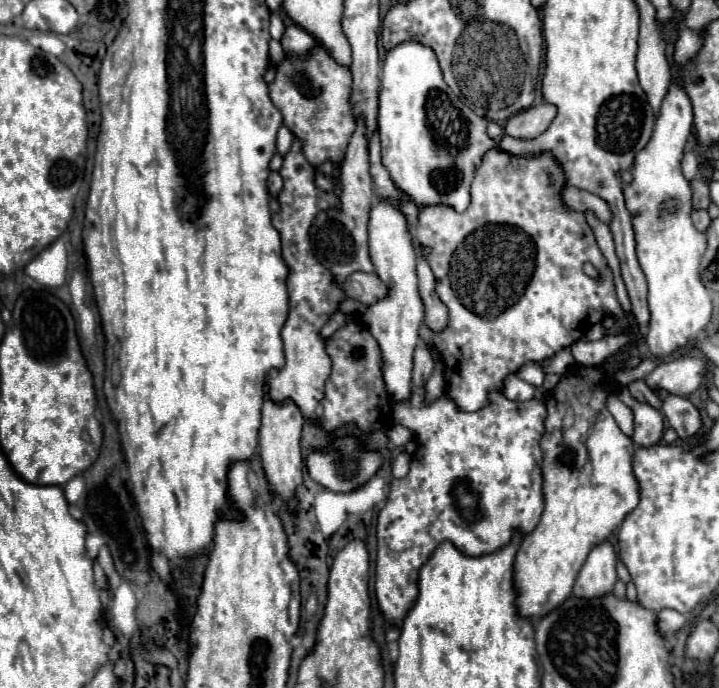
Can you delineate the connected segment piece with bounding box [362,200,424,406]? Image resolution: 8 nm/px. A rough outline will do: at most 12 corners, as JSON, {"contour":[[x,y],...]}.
{"contour":[[370,210],[370,258],[390,294],[362,320],[394,404],[410,398],[424,320],[404,214]]}

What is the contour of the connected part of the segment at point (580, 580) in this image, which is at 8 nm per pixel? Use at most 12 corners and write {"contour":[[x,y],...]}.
{"contour":[[602,542],[588,554],[572,594],[600,598],[616,580],[614,548]]}

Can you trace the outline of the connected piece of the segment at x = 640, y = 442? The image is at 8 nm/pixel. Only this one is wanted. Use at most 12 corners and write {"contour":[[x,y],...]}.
{"contour":[[628,388],[618,396],[634,412],[632,442],[640,448],[658,444],[664,416],[636,402]]}

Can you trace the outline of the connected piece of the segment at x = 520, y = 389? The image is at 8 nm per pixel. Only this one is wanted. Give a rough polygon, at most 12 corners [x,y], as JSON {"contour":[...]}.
{"contour":[[516,374],[504,382],[504,396],[514,402],[534,398],[534,386]]}

